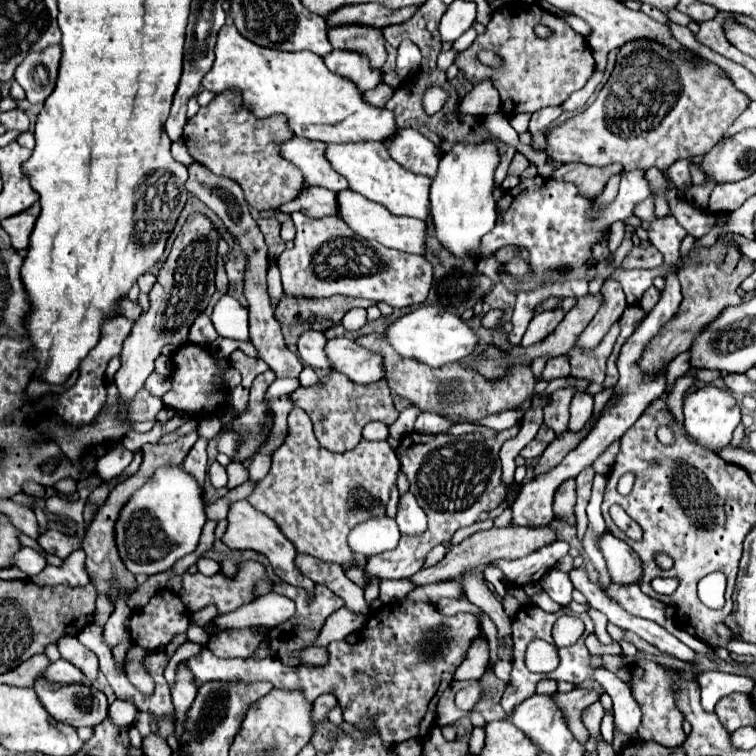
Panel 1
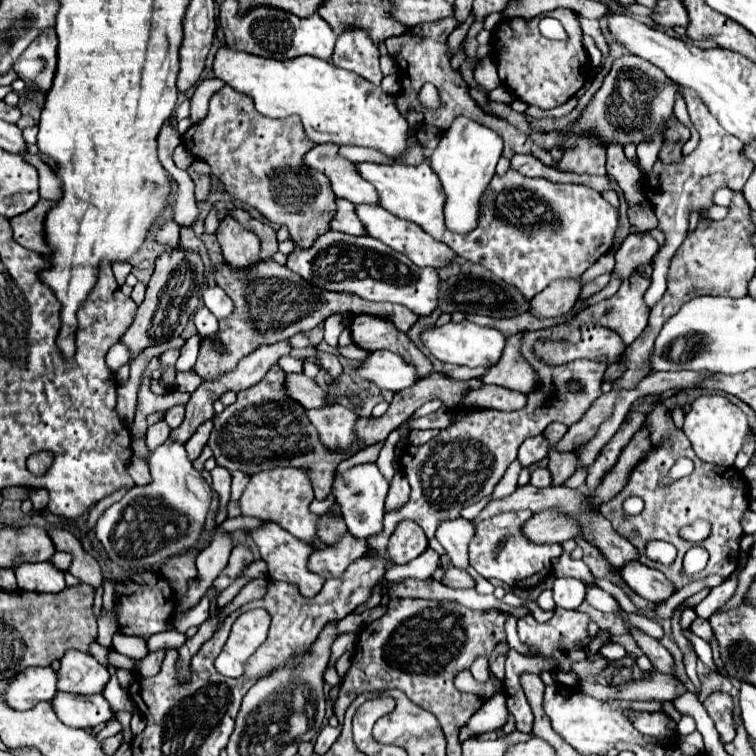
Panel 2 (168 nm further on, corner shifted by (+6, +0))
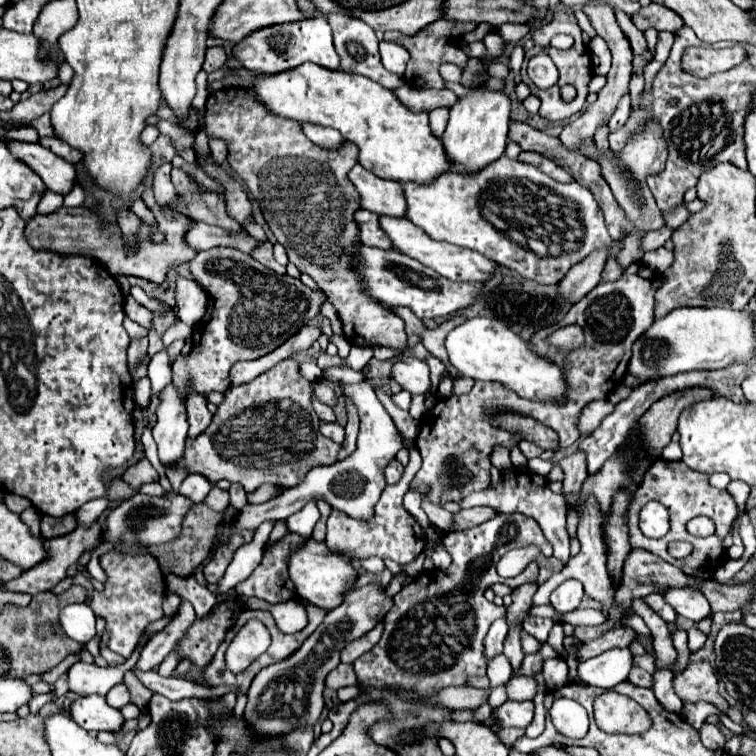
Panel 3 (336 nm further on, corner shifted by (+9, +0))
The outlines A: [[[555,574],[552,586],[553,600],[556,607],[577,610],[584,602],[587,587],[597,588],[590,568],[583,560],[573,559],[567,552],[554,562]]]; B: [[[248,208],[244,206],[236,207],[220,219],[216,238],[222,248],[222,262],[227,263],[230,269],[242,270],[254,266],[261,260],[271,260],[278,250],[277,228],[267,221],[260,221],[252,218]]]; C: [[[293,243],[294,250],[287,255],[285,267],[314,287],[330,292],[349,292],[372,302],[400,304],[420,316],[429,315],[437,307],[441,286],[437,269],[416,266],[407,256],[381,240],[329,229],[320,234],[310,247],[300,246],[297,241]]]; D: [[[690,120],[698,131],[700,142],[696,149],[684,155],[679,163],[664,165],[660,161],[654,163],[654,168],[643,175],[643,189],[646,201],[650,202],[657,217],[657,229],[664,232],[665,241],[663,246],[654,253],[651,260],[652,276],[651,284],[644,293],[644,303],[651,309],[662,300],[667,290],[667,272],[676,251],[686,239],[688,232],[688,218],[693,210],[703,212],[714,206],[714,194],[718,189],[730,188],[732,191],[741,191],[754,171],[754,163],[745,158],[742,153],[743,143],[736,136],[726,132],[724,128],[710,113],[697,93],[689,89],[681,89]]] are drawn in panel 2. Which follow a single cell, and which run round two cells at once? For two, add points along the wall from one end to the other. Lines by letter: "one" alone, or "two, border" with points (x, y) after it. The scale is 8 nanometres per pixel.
A: two, border (556, 577), (574, 577), (579, 579), (586, 587)
B: two, border (227, 214), (231, 215), (257, 237), (260, 245), (258, 255), (261, 259)
C: one
D: one

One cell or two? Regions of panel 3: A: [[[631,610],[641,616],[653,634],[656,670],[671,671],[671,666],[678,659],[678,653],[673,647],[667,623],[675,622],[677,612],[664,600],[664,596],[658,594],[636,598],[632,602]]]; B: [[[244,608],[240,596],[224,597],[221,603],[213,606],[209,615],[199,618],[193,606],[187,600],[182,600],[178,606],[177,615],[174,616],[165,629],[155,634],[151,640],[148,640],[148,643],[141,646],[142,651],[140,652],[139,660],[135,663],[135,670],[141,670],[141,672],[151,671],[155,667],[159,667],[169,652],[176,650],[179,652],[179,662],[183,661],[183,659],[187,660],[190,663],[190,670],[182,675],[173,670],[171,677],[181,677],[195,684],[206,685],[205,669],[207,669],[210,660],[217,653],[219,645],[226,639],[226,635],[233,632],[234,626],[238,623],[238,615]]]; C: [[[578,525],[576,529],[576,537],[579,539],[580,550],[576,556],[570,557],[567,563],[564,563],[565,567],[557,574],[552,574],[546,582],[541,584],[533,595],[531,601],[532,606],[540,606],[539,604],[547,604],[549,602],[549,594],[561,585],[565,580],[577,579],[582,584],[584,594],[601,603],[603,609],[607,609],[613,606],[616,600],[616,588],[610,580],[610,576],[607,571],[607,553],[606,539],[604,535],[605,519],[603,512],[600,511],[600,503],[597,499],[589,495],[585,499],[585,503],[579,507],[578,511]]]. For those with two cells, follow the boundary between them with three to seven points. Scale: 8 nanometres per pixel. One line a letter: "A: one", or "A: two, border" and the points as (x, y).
A: two, border (641, 599), (654, 611), (667, 622)
B: two, border (197, 616), (184, 631), (173, 647), (174, 649)
C: one

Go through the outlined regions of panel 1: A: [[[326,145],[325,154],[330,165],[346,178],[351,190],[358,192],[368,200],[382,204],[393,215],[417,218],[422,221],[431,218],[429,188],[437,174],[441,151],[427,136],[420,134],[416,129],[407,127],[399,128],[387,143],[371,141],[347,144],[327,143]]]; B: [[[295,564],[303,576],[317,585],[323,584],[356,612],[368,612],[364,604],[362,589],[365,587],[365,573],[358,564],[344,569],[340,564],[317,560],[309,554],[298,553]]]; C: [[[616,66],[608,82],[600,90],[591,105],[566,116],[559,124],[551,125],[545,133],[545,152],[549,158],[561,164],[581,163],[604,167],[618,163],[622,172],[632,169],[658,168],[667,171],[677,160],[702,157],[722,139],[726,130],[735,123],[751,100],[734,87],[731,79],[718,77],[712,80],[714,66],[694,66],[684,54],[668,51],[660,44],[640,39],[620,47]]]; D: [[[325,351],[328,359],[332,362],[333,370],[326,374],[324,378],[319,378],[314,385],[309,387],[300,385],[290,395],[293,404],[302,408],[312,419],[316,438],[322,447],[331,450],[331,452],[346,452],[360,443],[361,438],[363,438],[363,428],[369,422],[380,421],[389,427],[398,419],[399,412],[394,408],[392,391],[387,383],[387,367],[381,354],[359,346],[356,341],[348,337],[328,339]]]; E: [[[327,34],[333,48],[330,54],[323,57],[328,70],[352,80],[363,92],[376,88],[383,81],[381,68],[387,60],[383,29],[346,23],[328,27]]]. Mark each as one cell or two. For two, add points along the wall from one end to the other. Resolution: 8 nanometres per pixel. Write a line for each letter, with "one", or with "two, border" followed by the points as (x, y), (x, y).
A: two, border (385, 143), (384, 148), (393, 160), (411, 171), (427, 175), (432, 179)
B: two, border (345, 569), (345, 574), (362, 588)
C: one
D: two, border (333, 369), (342, 372), (357, 383), (367, 384), (383, 378), (386, 379)
E: two, border (333, 49), (346, 48), (362, 52), (369, 59), (371, 65), (380, 69)

